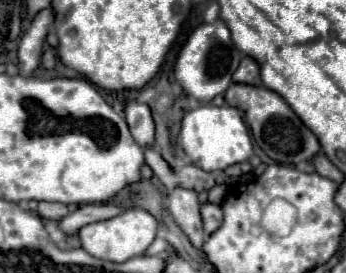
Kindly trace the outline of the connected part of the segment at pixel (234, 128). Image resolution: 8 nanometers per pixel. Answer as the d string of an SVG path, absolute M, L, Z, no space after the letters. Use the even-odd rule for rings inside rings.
M203 104L203 106L187 112L181 122L179 144L185 150L189 162L207 170L207 172L225 170L231 164L245 162L253 154L249 128L245 126L239 110L233 106Z

